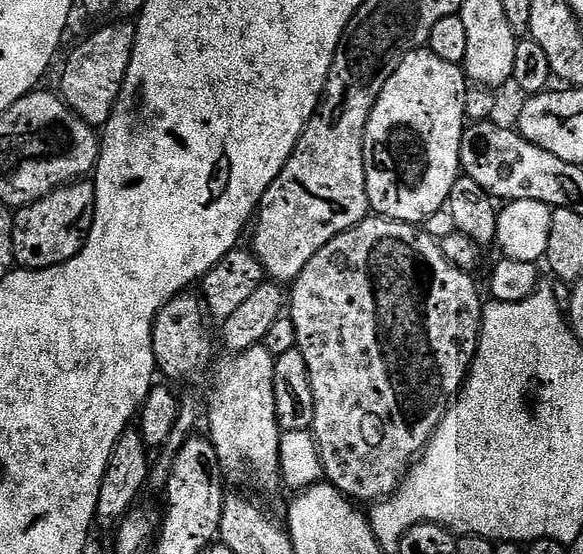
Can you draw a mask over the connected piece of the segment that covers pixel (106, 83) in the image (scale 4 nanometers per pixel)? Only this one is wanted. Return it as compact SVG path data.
M131 22L116 23L113 27L104 27L84 39L68 55L64 63L64 72L60 75L58 94L68 108L84 119L93 129L103 128L112 116L128 66L132 60L132 46L136 43L136 28Z

